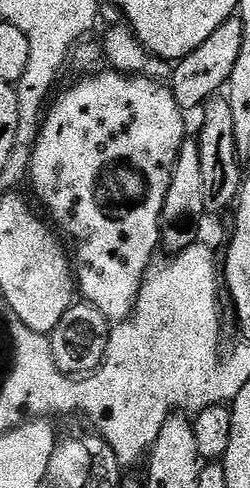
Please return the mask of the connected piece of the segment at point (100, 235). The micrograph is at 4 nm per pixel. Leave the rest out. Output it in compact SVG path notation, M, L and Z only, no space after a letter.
M105 71L86 74L83 80L53 97L31 154L28 184L46 207L45 215L74 239L72 252L82 263L76 268L76 288L81 299L96 306L107 320L121 322L134 313L143 279L155 263L154 251L159 251L162 238L164 198L168 198L172 170L188 132L182 117L184 109L176 102L169 83Z

